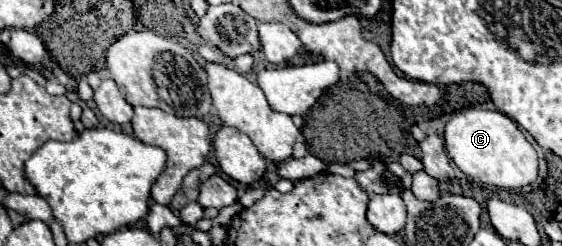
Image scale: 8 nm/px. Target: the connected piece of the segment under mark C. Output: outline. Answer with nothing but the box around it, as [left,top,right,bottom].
[444,107,538,189]

